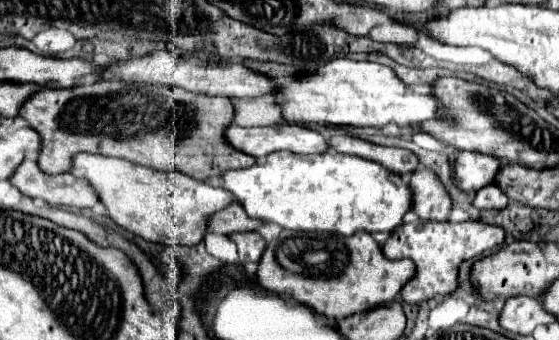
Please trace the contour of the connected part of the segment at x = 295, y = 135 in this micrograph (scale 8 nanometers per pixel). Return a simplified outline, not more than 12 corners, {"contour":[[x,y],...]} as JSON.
{"contour":[[288,122],[266,128],[232,124],[226,142],[262,158],[278,150],[328,152],[328,140]]}

